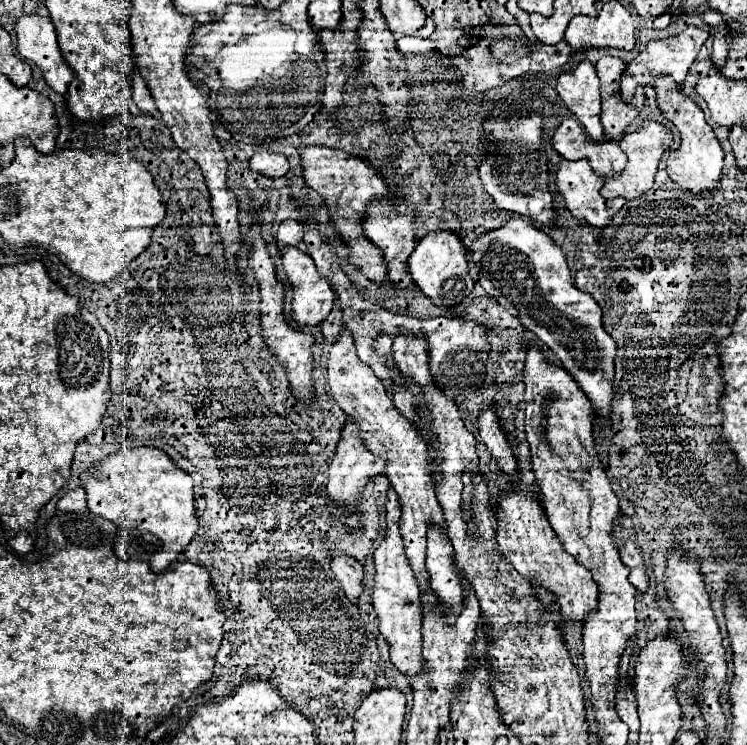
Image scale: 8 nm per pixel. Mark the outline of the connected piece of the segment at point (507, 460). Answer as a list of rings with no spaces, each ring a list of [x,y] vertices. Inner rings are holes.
[[[484,410],[480,414],[480,418],[478,418],[478,426],[480,426],[482,442],[488,446],[490,454],[498,460],[498,466],[504,468],[504,474],[518,476],[516,458],[514,458],[514,454],[510,450],[506,434],[502,432],[502,428],[498,424],[498,418],[496,418],[494,410]]]

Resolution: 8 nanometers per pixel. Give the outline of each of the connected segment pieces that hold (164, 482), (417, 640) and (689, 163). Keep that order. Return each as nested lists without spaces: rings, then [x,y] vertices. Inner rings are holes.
[[[130,448],[102,458],[90,472],[84,490],[90,512],[124,530],[150,532],[150,556],[142,562],[148,562],[154,572],[166,570],[198,530],[192,478],[158,448]]]
[[[388,488],[388,500],[386,500],[386,538],[374,552],[374,564],[376,564],[376,584],[374,584],[374,610],[380,618],[380,632],[390,644],[390,658],[392,664],[406,674],[408,678],[414,678],[422,670],[422,602],[420,602],[420,588],[416,584],[416,576],[410,570],[410,562],[404,552],[404,542],[400,536],[400,498],[392,488]]]
[[[658,76],[654,82],[654,90],[656,90],[656,100],[658,106],[662,110],[662,114],[678,128],[678,132],[682,134],[682,144],[676,152],[672,152],[672,156],[666,162],[666,170],[668,176],[676,182],[676,186],[680,190],[686,190],[694,196],[704,196],[708,192],[716,192],[720,186],[720,174],[722,174],[722,160],[724,160],[724,152],[720,148],[720,142],[716,140],[712,126],[708,126],[704,112],[700,110],[700,106],[690,100],[682,88],[678,88],[674,84],[672,78],[668,76]]]

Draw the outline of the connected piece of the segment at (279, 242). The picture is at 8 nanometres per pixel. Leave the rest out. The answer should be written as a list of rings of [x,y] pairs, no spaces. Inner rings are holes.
[[[286,220],[280,224],[278,234],[276,234],[276,246],[282,250],[286,246],[296,246],[300,250],[306,250],[304,244],[304,230],[302,224],[296,220]]]

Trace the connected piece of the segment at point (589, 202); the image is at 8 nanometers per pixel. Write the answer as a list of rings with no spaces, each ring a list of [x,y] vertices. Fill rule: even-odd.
[[[560,160],[558,172],[556,172],[556,184],[558,184],[558,190],[564,196],[566,206],[572,212],[572,216],[578,222],[584,222],[584,224],[594,226],[594,228],[606,228],[606,226],[610,226],[612,220],[614,220],[614,216],[618,214],[618,210],[626,204],[624,198],[606,200],[606,198],[600,196],[600,188],[602,188],[604,180],[594,174],[594,170],[590,168],[588,160],[578,160],[578,162]]]

